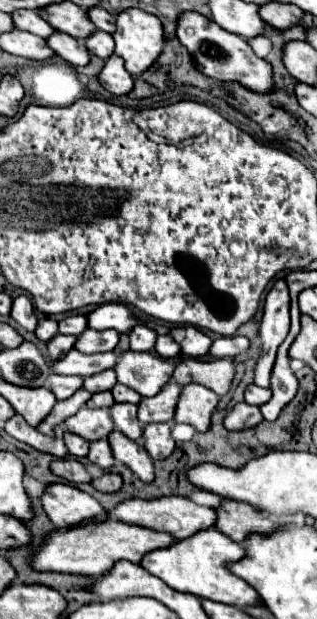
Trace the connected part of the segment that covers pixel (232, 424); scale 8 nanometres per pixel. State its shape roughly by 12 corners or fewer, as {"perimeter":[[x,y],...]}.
{"perimeter":[[237,403],[225,417],[229,431],[251,429],[263,423],[261,411]]}

